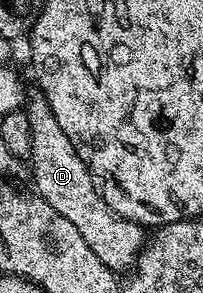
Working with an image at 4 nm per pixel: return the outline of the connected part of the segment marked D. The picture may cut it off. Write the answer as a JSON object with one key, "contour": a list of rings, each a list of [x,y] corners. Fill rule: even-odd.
{"contour":[[[36,94],[31,100],[32,97],[23,105],[22,111],[26,114],[32,131],[27,159],[32,163],[35,195],[50,202],[50,206],[54,206],[54,210],[58,210],[62,218],[67,218],[77,228],[78,234],[82,234],[86,241],[86,246],[90,246],[90,250],[94,250],[94,254],[102,258],[107,268],[117,274],[135,269],[136,257],[146,243],[145,229],[135,220],[121,220],[104,201],[101,189],[96,189],[97,181],[86,162],[82,162],[78,150],[70,146],[70,138],[66,138],[62,126],[58,126],[58,118],[54,118],[54,110],[50,110],[47,98],[43,94]]]}

